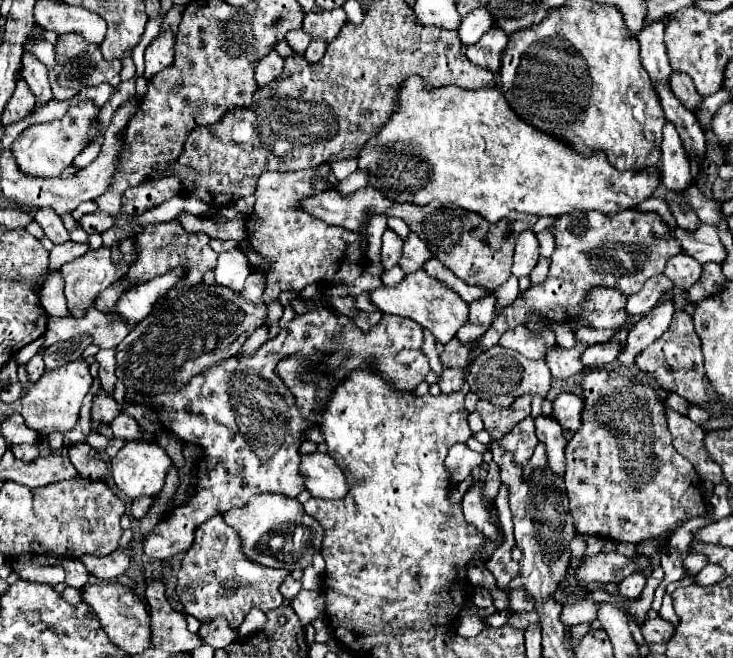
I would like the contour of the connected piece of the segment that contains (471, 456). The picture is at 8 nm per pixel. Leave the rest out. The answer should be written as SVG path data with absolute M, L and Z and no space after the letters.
M452 445L446 457L446 467L456 469L460 473L468 473L474 467L482 465L482 455L476 451L470 451L466 445Z

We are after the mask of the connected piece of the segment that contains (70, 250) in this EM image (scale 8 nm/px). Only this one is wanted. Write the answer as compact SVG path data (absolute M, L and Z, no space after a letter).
M66 241L62 245L54 245L54 249L50 251L50 267L48 267L48 275L56 269L60 269L64 263L82 257L84 253L88 253L88 243L74 243L74 241Z

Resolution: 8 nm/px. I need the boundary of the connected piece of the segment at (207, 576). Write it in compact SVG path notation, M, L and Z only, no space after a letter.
M216 515L194 533L194 543L190 551L186 551L182 559L182 567L178 571L176 595L186 611L198 621L208 621L214 617L226 617L232 629L238 629L250 609L270 611L282 605L284 597L278 587L288 573L284 569L262 567L254 561L242 557L242 547L238 543L238 535L230 529L222 515Z

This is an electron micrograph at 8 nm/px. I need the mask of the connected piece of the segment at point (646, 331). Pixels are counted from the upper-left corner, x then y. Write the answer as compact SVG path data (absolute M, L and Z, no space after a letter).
M662 301L660 305L656 305L648 315L644 315L640 321L634 323L634 329L628 333L628 345L622 349L622 353L618 355L618 363L622 367L630 367L634 365L634 357L648 347L650 343L654 343L670 325L672 315L674 315L674 301Z

